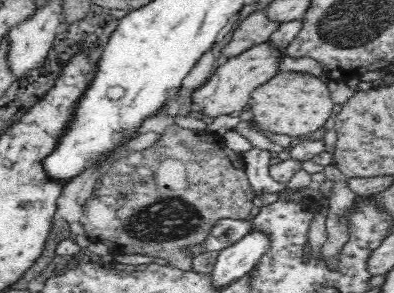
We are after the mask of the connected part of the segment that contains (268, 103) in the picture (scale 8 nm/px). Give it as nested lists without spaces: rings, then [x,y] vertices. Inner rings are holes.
[[[279,71],[267,83],[253,91],[248,109],[262,130],[299,138],[310,135],[317,129],[324,130],[331,124],[338,108],[331,99],[328,87],[319,78],[304,72]]]

